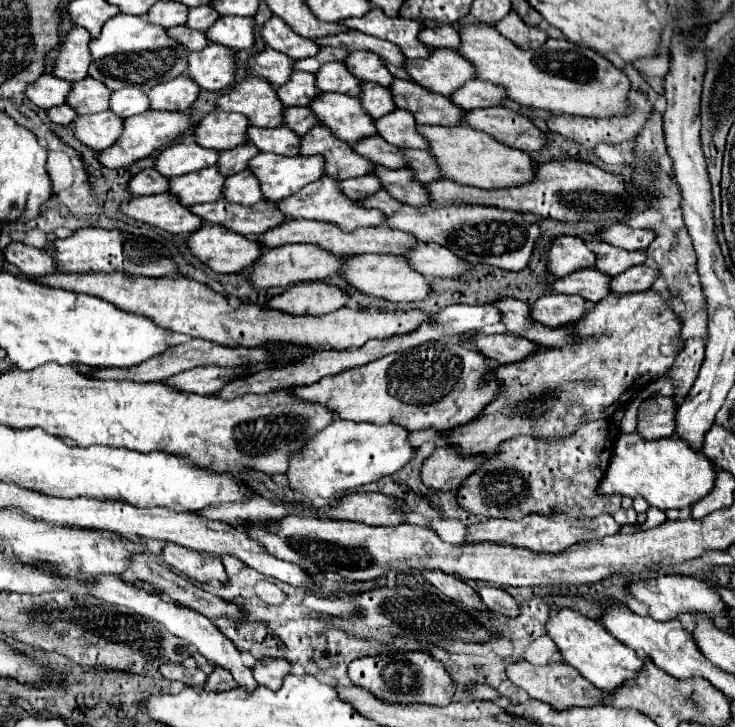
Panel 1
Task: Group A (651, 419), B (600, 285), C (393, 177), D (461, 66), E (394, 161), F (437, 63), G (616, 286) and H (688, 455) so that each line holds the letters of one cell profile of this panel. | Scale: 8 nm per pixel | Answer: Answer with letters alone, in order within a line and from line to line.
A
B
C
D F
E
G
H

